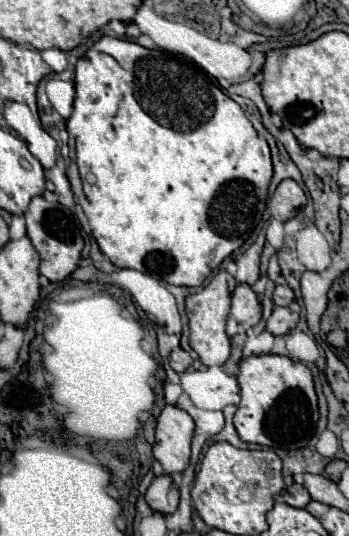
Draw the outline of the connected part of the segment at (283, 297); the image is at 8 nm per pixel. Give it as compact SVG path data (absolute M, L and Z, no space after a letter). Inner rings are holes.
M287 284L275 288L275 292L273 292L275 306L289 306L293 300L295 300L295 294L293 294L293 290Z

